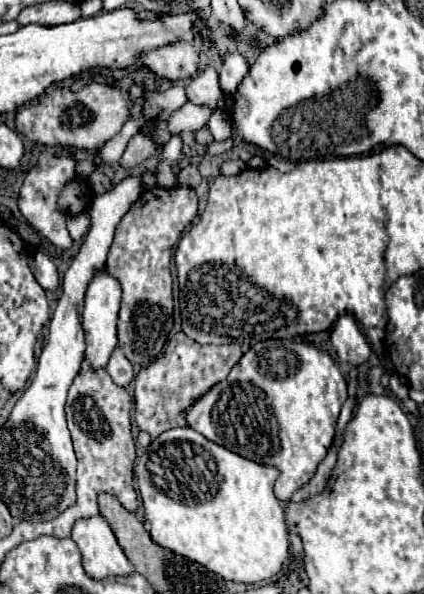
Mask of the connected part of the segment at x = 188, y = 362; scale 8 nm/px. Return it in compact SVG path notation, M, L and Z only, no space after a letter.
M178 332L172 336L166 346L164 354L156 358L150 366L142 368L134 378L134 420L136 426L144 432L148 432L154 438L158 438L162 432L176 428L176 426L188 426L186 422L186 410L198 402L214 384L224 380L232 366L242 358L240 346L200 346L198 342L192 342L184 332Z

